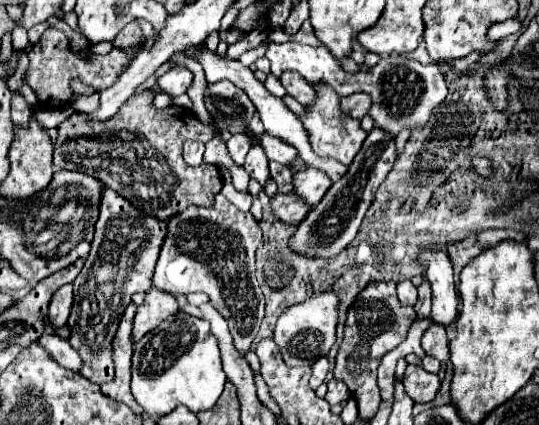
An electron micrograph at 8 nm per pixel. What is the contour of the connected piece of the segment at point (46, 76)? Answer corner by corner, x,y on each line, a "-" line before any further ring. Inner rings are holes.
49,27
43,33
43,37
31,47
29,61
31,63
29,63
29,69
27,69
27,85
37,93
39,103
43,107
65,107
65,105
69,105
69,101
73,97
71,87
69,87
69,81
73,77
79,77
83,83
93,85
97,91
107,89
129,67
131,57
127,57
117,47
109,55
91,53
87,57
81,57
81,55
77,55
69,49
69,41
67,41
63,31
59,31
55,27

